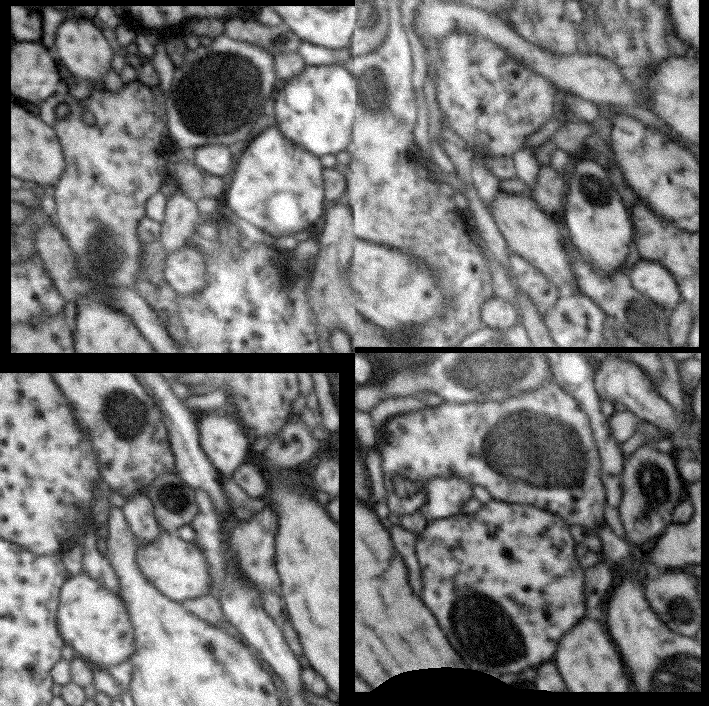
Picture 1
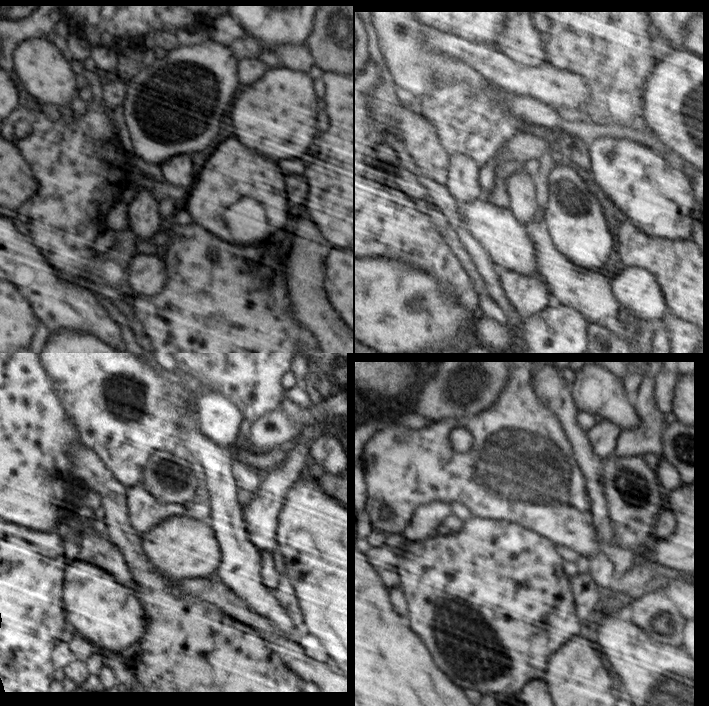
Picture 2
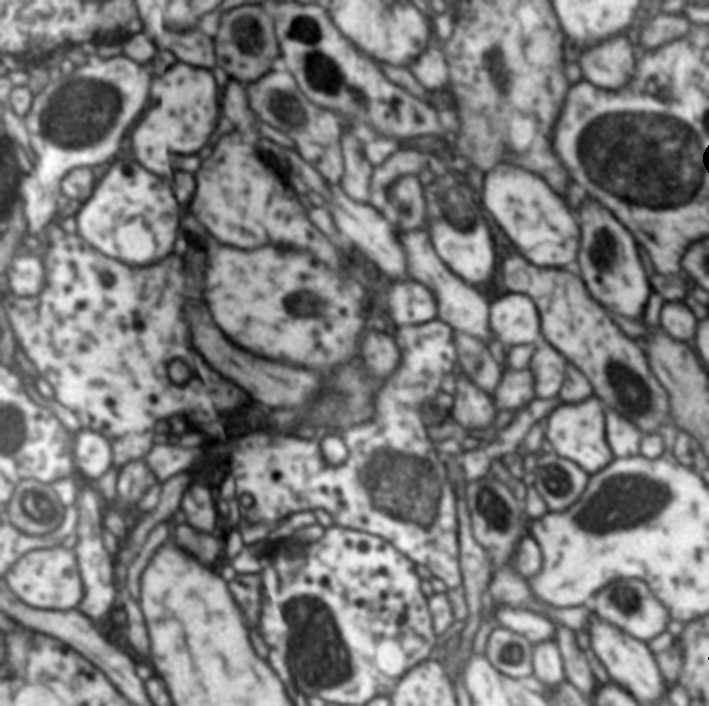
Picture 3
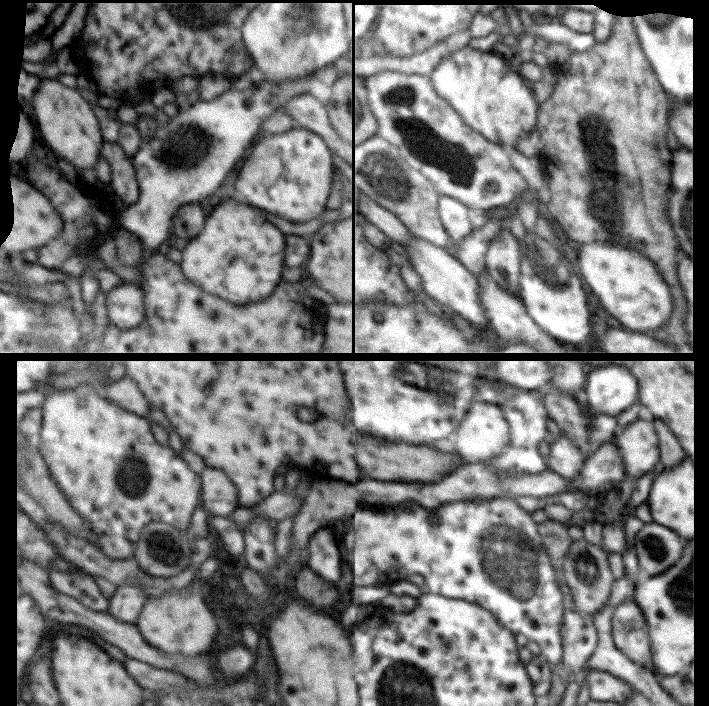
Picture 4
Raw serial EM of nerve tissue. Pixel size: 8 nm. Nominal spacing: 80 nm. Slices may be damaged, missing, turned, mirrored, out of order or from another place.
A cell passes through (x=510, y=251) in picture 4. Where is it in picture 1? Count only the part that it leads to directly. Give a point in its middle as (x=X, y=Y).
(x=551, y=192)

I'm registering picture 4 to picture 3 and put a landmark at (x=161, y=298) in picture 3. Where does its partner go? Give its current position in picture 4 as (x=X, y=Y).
(x=268, y=334)

